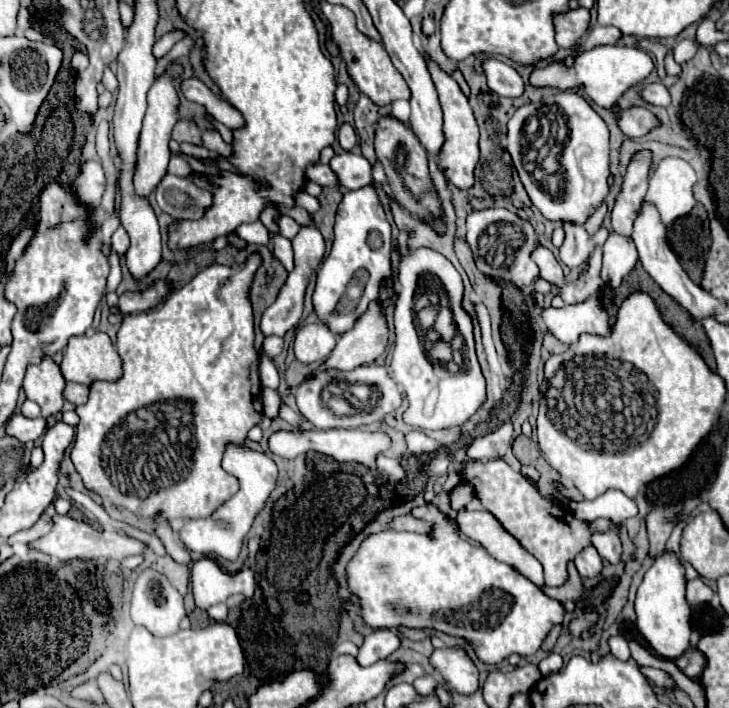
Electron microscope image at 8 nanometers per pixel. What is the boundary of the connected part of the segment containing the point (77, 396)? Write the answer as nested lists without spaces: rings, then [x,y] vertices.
[[[68,382],[66,388],[64,388],[64,398],[70,400],[72,404],[76,404],[76,406],[88,402],[88,394],[90,394],[90,386],[86,386],[86,384]]]

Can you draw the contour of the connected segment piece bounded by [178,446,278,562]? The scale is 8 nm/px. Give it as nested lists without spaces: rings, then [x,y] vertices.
[[[228,446],[222,468],[226,472],[232,472],[240,480],[240,490],[226,500],[216,512],[212,512],[208,518],[198,520],[186,520],[186,524],[180,528],[178,536],[184,544],[184,548],[194,556],[214,556],[216,560],[224,558],[234,562],[240,556],[240,550],[246,542],[246,534],[252,528],[254,518],[264,510],[266,500],[276,488],[278,482],[278,466],[272,462],[270,456],[262,452],[252,452],[248,446]]]

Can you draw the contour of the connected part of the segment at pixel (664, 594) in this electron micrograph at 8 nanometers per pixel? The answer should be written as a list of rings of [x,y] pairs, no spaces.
[[[662,552],[646,572],[636,594],[636,630],[662,658],[676,660],[690,646],[690,606],[686,604],[684,592],[686,578],[680,560],[672,552]]]

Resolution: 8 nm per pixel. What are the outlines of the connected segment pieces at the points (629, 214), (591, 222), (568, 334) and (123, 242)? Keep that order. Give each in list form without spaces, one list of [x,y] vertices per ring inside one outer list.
[[[640,152],[628,166],[624,176],[624,184],[620,194],[616,196],[612,208],[612,232],[630,236],[632,222],[636,214],[640,214],[640,206],[644,202],[644,194],[648,188],[648,168],[650,168],[650,152]]]
[[[602,204],[588,220],[586,220],[586,224],[584,224],[584,228],[588,230],[588,232],[596,232],[598,228],[600,228],[600,224],[602,224],[602,218],[604,218],[604,214],[606,214],[606,204]]]
[[[594,298],[582,304],[542,310],[542,320],[546,322],[548,330],[566,344],[578,342],[582,334],[610,334],[608,314]]]
[[[118,226],[118,230],[112,234],[112,248],[114,248],[120,256],[124,256],[126,250],[128,250],[128,246],[130,246],[128,232],[124,230],[124,226]]]

